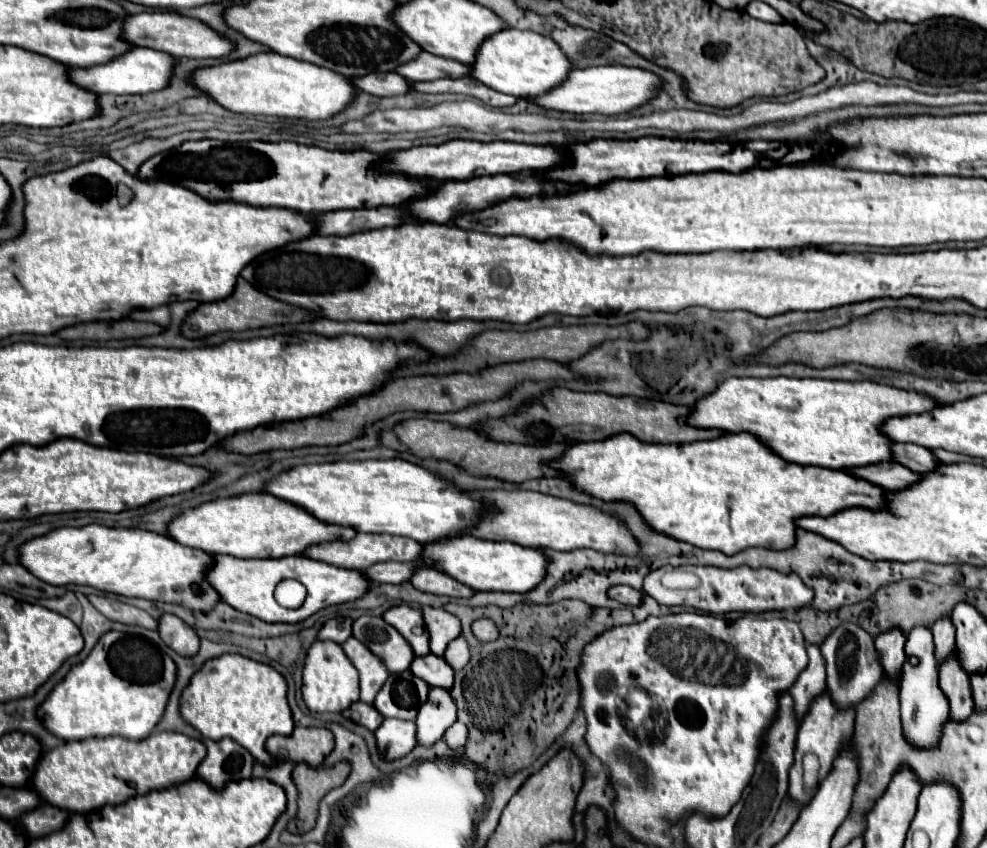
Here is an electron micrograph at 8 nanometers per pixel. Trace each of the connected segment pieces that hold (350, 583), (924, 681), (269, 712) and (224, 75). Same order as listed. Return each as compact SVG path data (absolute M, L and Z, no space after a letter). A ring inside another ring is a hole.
M214 555L212 559L214 561L204 575L206 581L216 589L220 599L240 613L258 617L268 623L300 623L324 607L354 601L368 591L368 581L360 577L360 571L334 567L300 555L280 557L274 561L244 561L224 555ZM282 579L296 579L306 587L306 599L298 609L286 609L274 599L274 589Z
M916 625L912 633L908 633L906 661L902 665L898 685L904 733L908 733L908 741L912 741L912 745L932 745L932 741L936 741L936 733L940 733L940 725L944 725L944 721L950 717L950 707L948 697L938 685L938 661L934 657L932 631L924 625Z
M220 655L212 661L206 661L206 665L200 669L200 673L196 673L192 677L190 685L184 689L184 693L180 697L180 713L190 725L194 725L202 733L204 739L220 741L222 737L232 737L234 741L238 741L240 745L250 749L250 753L254 755L254 759L258 763L274 765L276 759L264 747L266 739L270 735L290 735L294 729L292 711L290 711L286 695L288 695L286 679L274 667L252 661L242 655Z
M274 51L200 67L192 73L190 81L220 107L246 115L328 119L342 111L342 107L348 105L354 97L352 89L348 89L348 77L338 77L338 73L320 69L312 63L296 61L292 57L276 55Z

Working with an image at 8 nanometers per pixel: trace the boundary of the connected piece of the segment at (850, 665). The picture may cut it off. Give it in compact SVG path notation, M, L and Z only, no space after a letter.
M844 621L840 623L822 643L822 655L826 659L826 689L832 695L832 699L838 703L838 707L846 709L846 707L854 707L860 701L864 701L864 697L868 697L868 693L872 693L872 689L876 687L876 681L880 681L882 677L882 663L880 663L880 653L874 647L874 637L860 629L860 625L852 623L852 621Z

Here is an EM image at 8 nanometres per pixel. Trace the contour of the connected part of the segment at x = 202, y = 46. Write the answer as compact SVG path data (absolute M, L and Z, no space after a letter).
M144 11L138 15L124 17L122 39L136 47L148 47L154 51L172 53L174 57L192 57L192 59L220 59L234 49L234 45L228 39L220 37L202 21L182 17L176 13L162 13L162 11L154 11L154 13Z

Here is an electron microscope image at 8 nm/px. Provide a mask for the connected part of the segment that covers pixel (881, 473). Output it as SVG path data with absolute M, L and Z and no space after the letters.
M882 461L866 467L850 467L844 471L858 479L872 481L872 485L882 487L886 491L900 491L920 479L918 473L912 473L910 469L904 469L902 465L896 465L892 461Z

